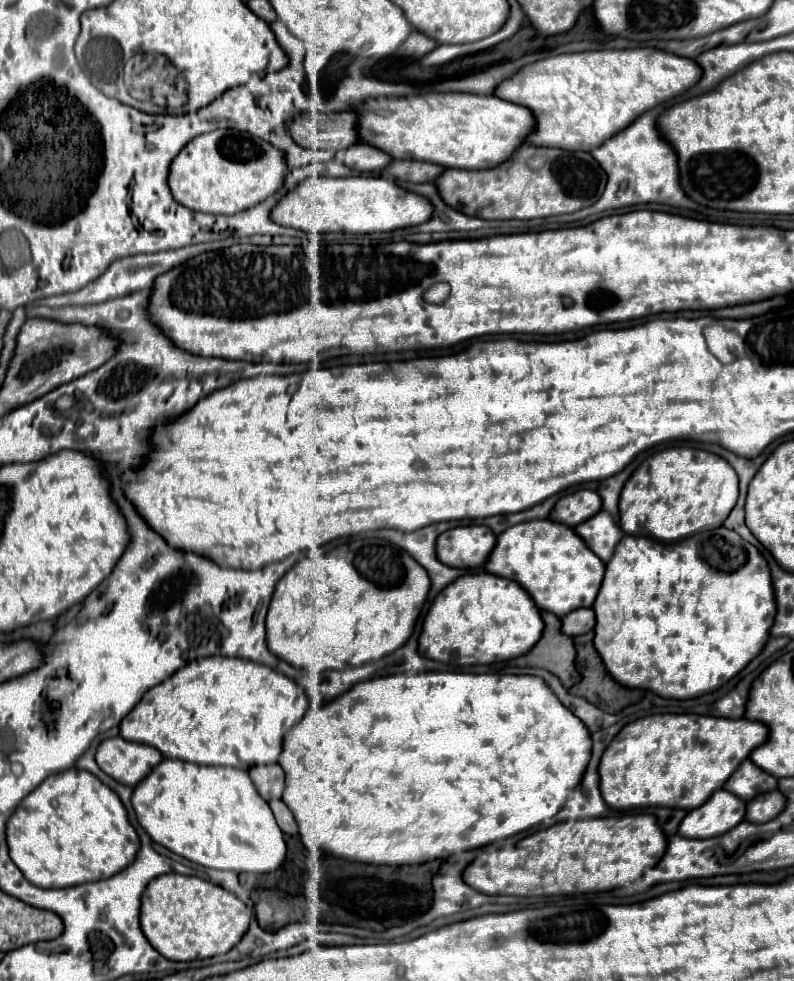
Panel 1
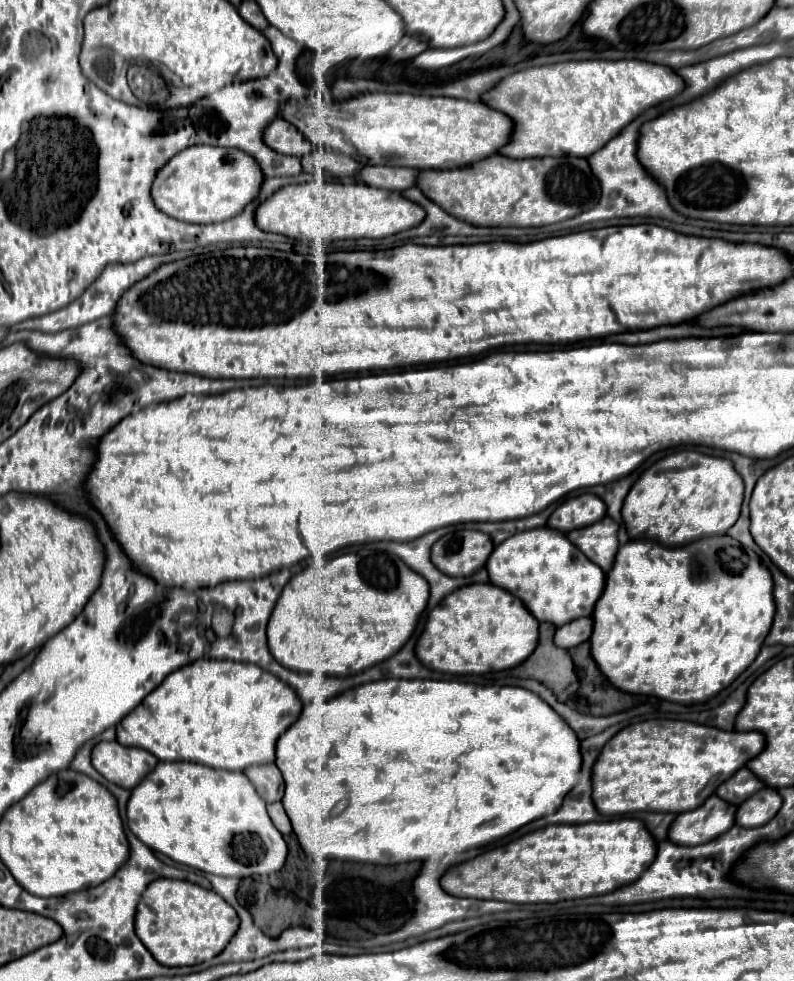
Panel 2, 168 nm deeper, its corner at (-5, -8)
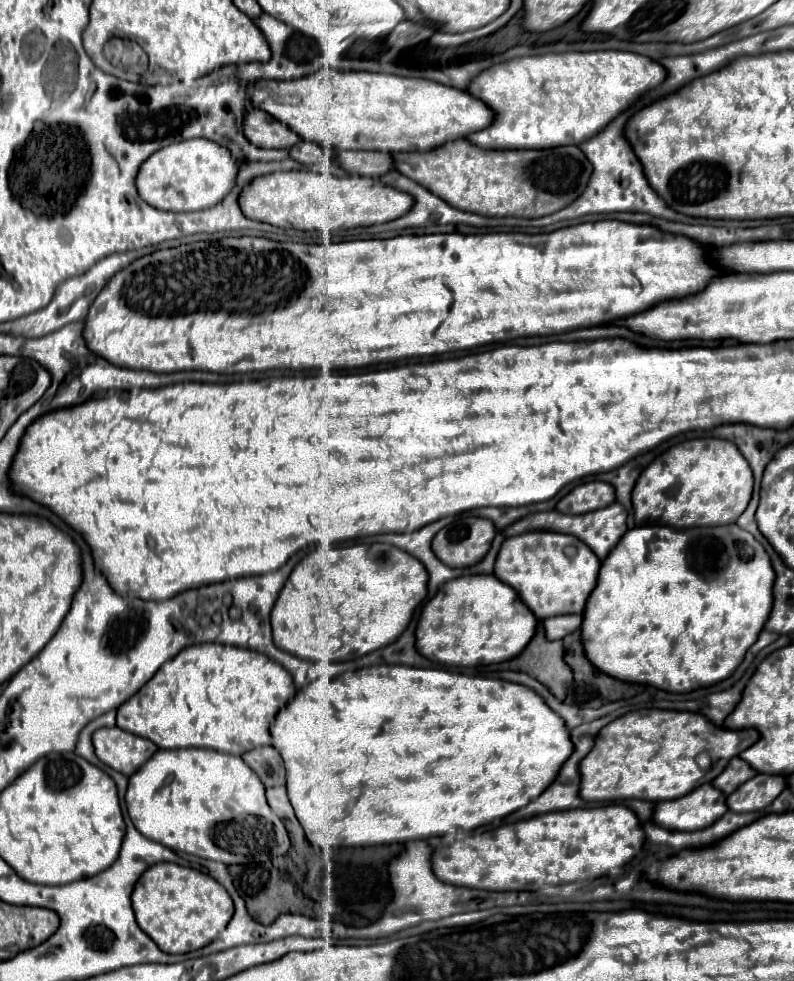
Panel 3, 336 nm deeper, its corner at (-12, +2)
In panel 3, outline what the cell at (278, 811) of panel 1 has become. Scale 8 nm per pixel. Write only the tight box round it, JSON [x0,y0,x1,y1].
[266,786,294,820]

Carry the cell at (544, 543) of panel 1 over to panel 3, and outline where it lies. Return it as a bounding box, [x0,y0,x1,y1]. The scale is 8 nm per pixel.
[494,530,600,620]

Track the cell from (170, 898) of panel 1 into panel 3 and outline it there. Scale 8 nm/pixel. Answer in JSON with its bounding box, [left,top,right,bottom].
[132,864,234,954]

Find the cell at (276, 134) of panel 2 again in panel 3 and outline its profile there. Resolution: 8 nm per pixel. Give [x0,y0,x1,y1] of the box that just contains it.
[242,108,300,148]

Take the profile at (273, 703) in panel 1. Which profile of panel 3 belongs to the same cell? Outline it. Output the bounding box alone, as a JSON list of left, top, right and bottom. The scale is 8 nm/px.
[116,644,296,756]

